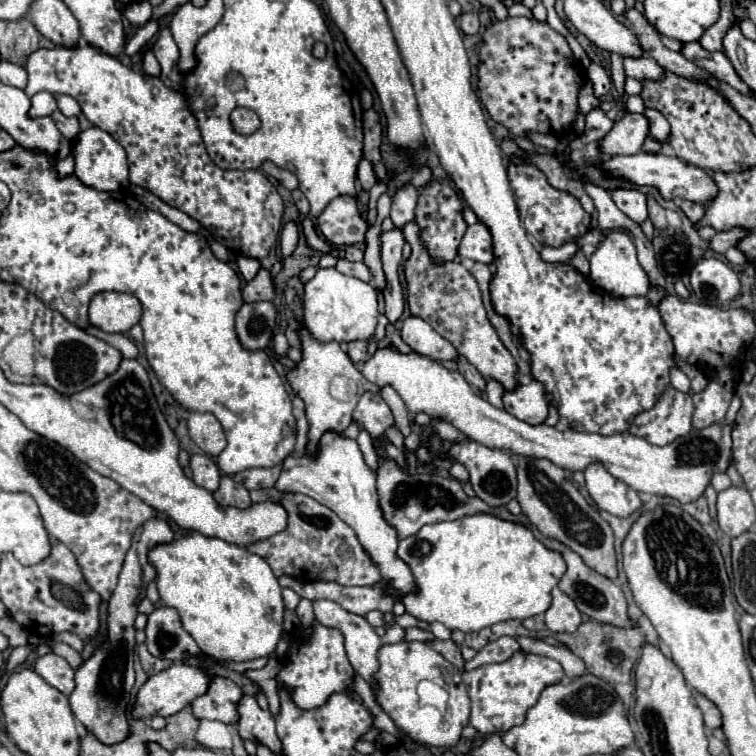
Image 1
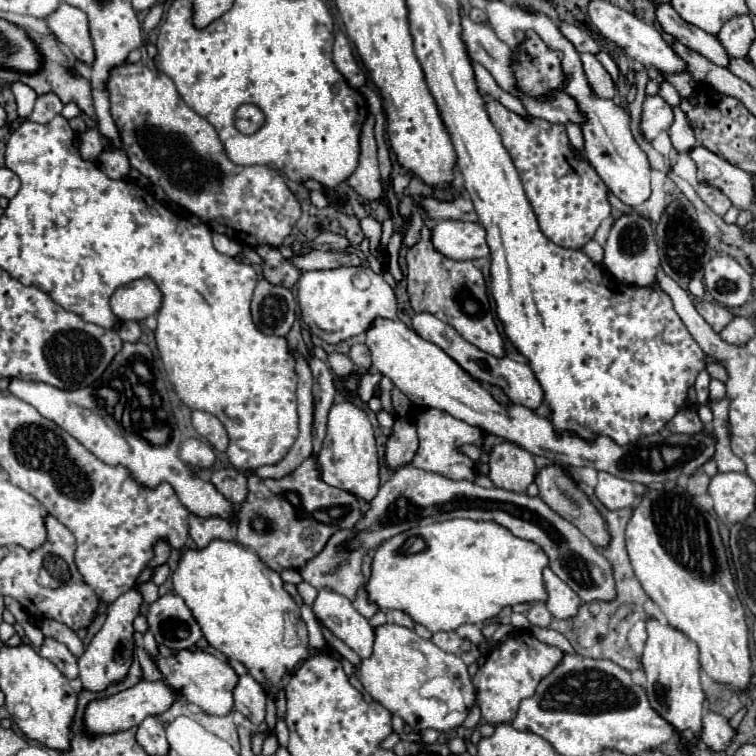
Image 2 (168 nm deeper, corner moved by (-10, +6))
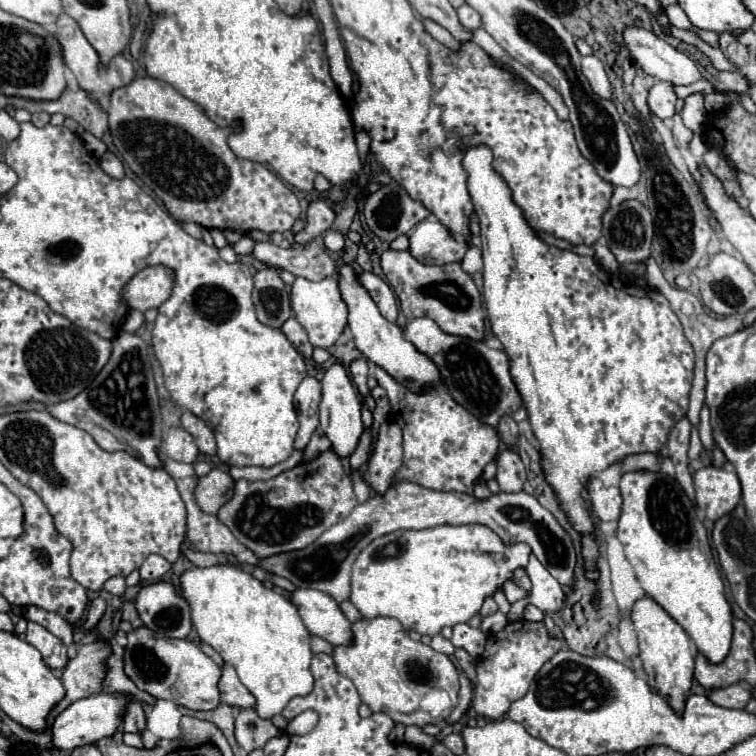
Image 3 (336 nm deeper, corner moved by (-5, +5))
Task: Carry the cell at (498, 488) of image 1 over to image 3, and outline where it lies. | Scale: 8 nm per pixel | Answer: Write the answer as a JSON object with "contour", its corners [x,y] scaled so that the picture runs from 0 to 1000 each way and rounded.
{"contour":[[[668,594],[660,599],[657,604],[657,639],[663,644],[663,649],[668,652],[684,652],[692,649],[692,639],[694,639],[694,618],[687,607],[687,602],[676,594]]]}

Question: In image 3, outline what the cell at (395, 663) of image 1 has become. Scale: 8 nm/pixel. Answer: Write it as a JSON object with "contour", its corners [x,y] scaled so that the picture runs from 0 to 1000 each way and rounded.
{"contour":[[[496,816],[496,819],[475,819],[464,827],[467,845],[462,853],[446,853],[440,856],[440,874],[446,888],[454,896],[462,896],[483,933],[491,935],[491,940],[512,943],[522,956],[533,959],[577,958],[577,952],[590,951],[606,929],[608,911],[607,893],[602,880],[594,874],[591,866],[573,861],[567,853],[560,853],[557,848],[546,848],[530,824],[517,816]]]}

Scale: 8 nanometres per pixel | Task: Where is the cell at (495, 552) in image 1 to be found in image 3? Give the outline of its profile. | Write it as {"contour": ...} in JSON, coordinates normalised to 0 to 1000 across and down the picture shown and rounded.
{"contour":[[[578,694],[573,700],[554,700],[554,702],[520,702],[515,708],[507,708],[501,713],[496,713],[493,718],[488,718],[478,731],[475,737],[470,739],[467,745],[467,758],[464,758],[464,790],[462,795],[475,806],[475,811],[485,819],[493,819],[493,816],[522,816],[530,821],[533,832],[536,835],[552,835],[557,840],[578,840],[586,829],[599,829],[604,824],[618,824],[626,813],[634,811],[636,800],[639,800],[639,792],[644,787],[652,787],[657,776],[663,776],[671,766],[679,766],[679,755],[684,750],[694,750],[697,739],[700,739],[700,731],[702,731],[702,724],[697,718],[687,718],[687,721],[668,721],[663,718],[663,713],[647,702],[647,697],[642,694]]]}

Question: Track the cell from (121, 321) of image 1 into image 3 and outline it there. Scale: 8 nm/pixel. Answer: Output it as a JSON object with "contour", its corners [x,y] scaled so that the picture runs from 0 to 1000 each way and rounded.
{"contour":[[[218,351],[192,353],[168,374],[163,396],[173,409],[194,411],[210,406],[216,398],[224,396],[229,374],[231,374],[229,356]]]}

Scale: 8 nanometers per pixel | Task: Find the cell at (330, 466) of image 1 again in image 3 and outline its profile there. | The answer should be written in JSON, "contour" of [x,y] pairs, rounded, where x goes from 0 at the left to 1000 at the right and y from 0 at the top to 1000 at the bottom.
{"contour":[[[440,480],[427,501],[427,528],[425,528],[425,570],[438,581],[440,597],[446,597],[448,604],[462,604],[467,599],[467,591],[472,591],[472,581],[478,578],[478,533],[472,528],[472,520],[464,509],[464,501],[451,480]]]}

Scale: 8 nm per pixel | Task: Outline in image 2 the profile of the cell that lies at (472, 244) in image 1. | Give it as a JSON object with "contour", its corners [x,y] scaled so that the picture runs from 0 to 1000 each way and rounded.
{"contour":[[[582,291],[571,302],[571,315],[574,328],[601,344],[630,344],[648,339],[643,304],[632,294]]]}

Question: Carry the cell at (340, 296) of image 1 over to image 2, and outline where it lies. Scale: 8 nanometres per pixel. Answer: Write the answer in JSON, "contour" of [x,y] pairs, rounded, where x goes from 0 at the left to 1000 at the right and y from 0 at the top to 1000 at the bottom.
{"contour":[[[439,354],[439,357],[415,357],[402,360],[394,370],[394,399],[399,410],[399,426],[434,455],[447,455],[460,444],[484,442],[497,421],[524,421],[524,392],[521,384],[511,376],[511,370],[495,362],[489,354],[481,354],[489,376],[484,381],[474,381],[468,376],[468,365],[476,354]]]}

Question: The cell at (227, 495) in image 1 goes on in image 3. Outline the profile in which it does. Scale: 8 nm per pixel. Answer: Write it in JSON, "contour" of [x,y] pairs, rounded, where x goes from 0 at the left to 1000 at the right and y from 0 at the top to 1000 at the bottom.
{"contour":[[[282,620],[271,631],[263,631],[261,644],[258,644],[258,660],[263,671],[271,679],[284,681],[292,665],[300,665],[303,655],[308,655],[308,639],[311,636],[303,631],[303,626],[292,620]]]}

